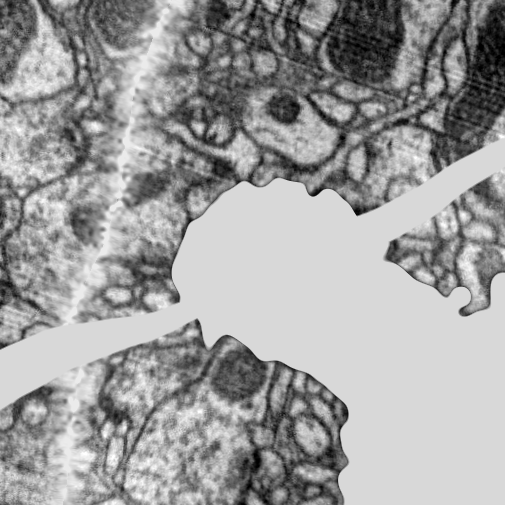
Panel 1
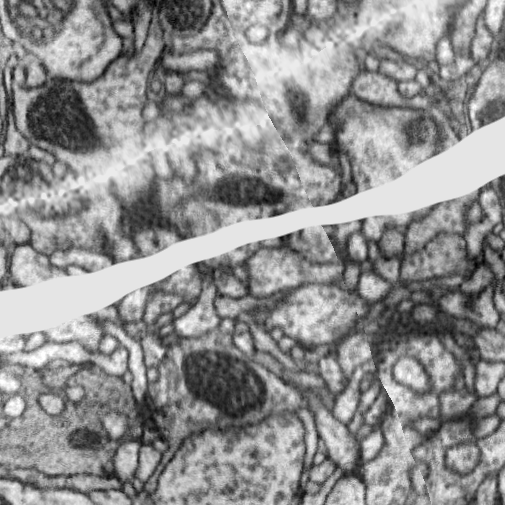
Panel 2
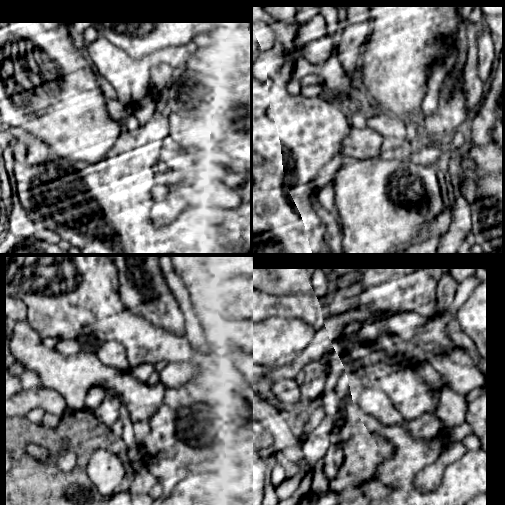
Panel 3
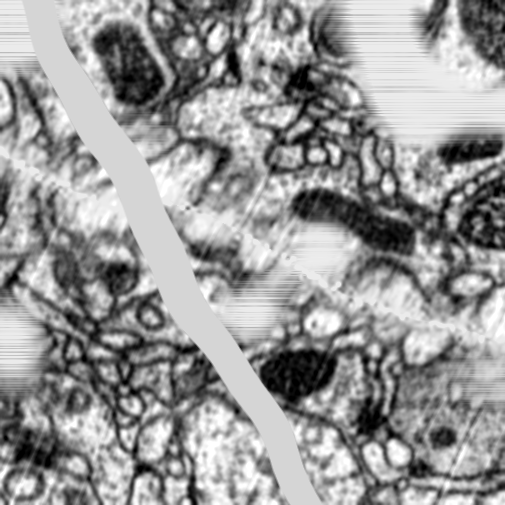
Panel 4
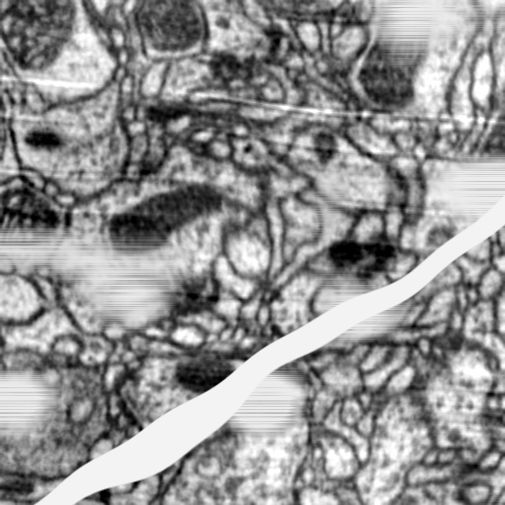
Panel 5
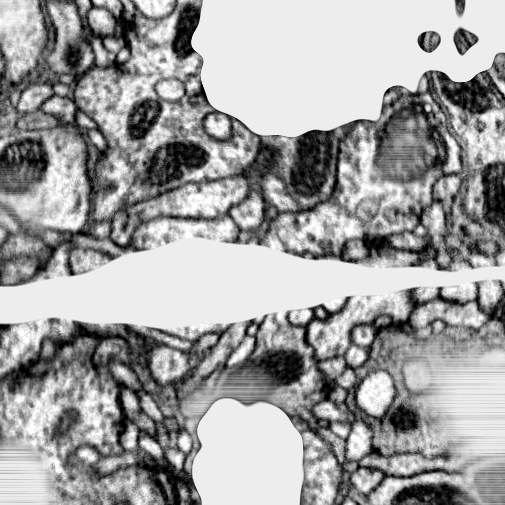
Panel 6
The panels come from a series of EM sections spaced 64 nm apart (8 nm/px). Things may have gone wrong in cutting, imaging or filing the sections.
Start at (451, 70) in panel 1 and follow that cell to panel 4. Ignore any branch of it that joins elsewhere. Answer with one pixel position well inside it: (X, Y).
(1, 104)

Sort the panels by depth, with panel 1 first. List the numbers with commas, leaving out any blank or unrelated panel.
1, 5, 4, 2, 3, 6

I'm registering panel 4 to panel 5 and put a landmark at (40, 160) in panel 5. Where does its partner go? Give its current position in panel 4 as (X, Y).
(486, 163)

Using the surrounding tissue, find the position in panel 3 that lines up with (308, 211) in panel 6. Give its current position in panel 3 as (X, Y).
(153, 319)

